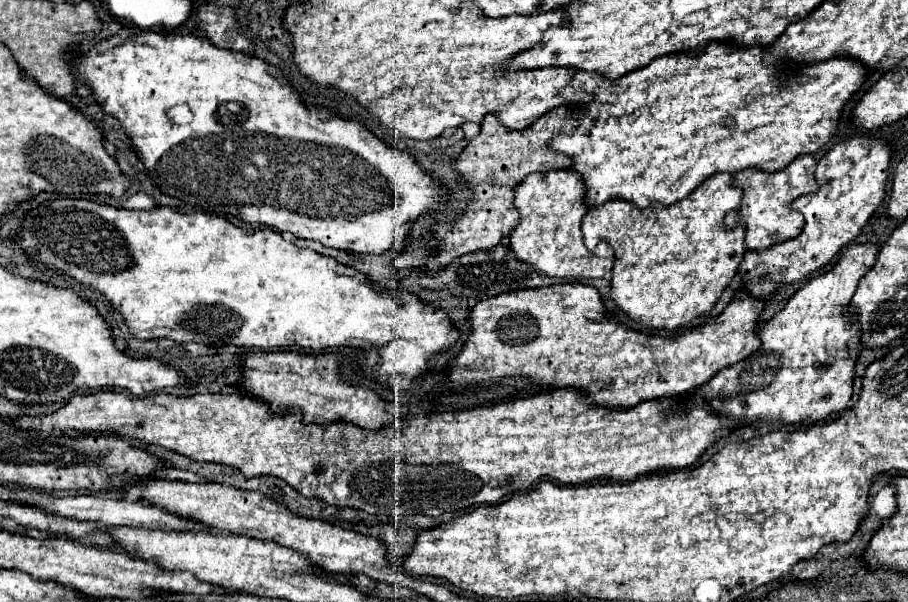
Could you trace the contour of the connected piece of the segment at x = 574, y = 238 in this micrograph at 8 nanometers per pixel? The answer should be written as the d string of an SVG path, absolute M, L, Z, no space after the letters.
M570 169L532 173L518 187L514 205L522 219L510 233L510 249L518 259L532 265L548 277L560 279L594 279L610 275L614 265L614 249L608 243L600 243L594 251L588 251L582 241L580 223L588 213L584 205L584 181L570 173Z

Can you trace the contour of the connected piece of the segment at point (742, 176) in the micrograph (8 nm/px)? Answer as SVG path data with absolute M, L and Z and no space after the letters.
M800 155L786 169L780 169L780 173L760 173L758 169L744 169L744 173L736 173L734 183L744 191L744 201L736 213L732 211L726 215L726 225L730 227L734 221L744 221L746 245L754 251L768 249L780 241L798 237L804 227L804 217L792 209L792 201L800 195L816 193L818 183L812 175L814 171L816 159L812 155Z

